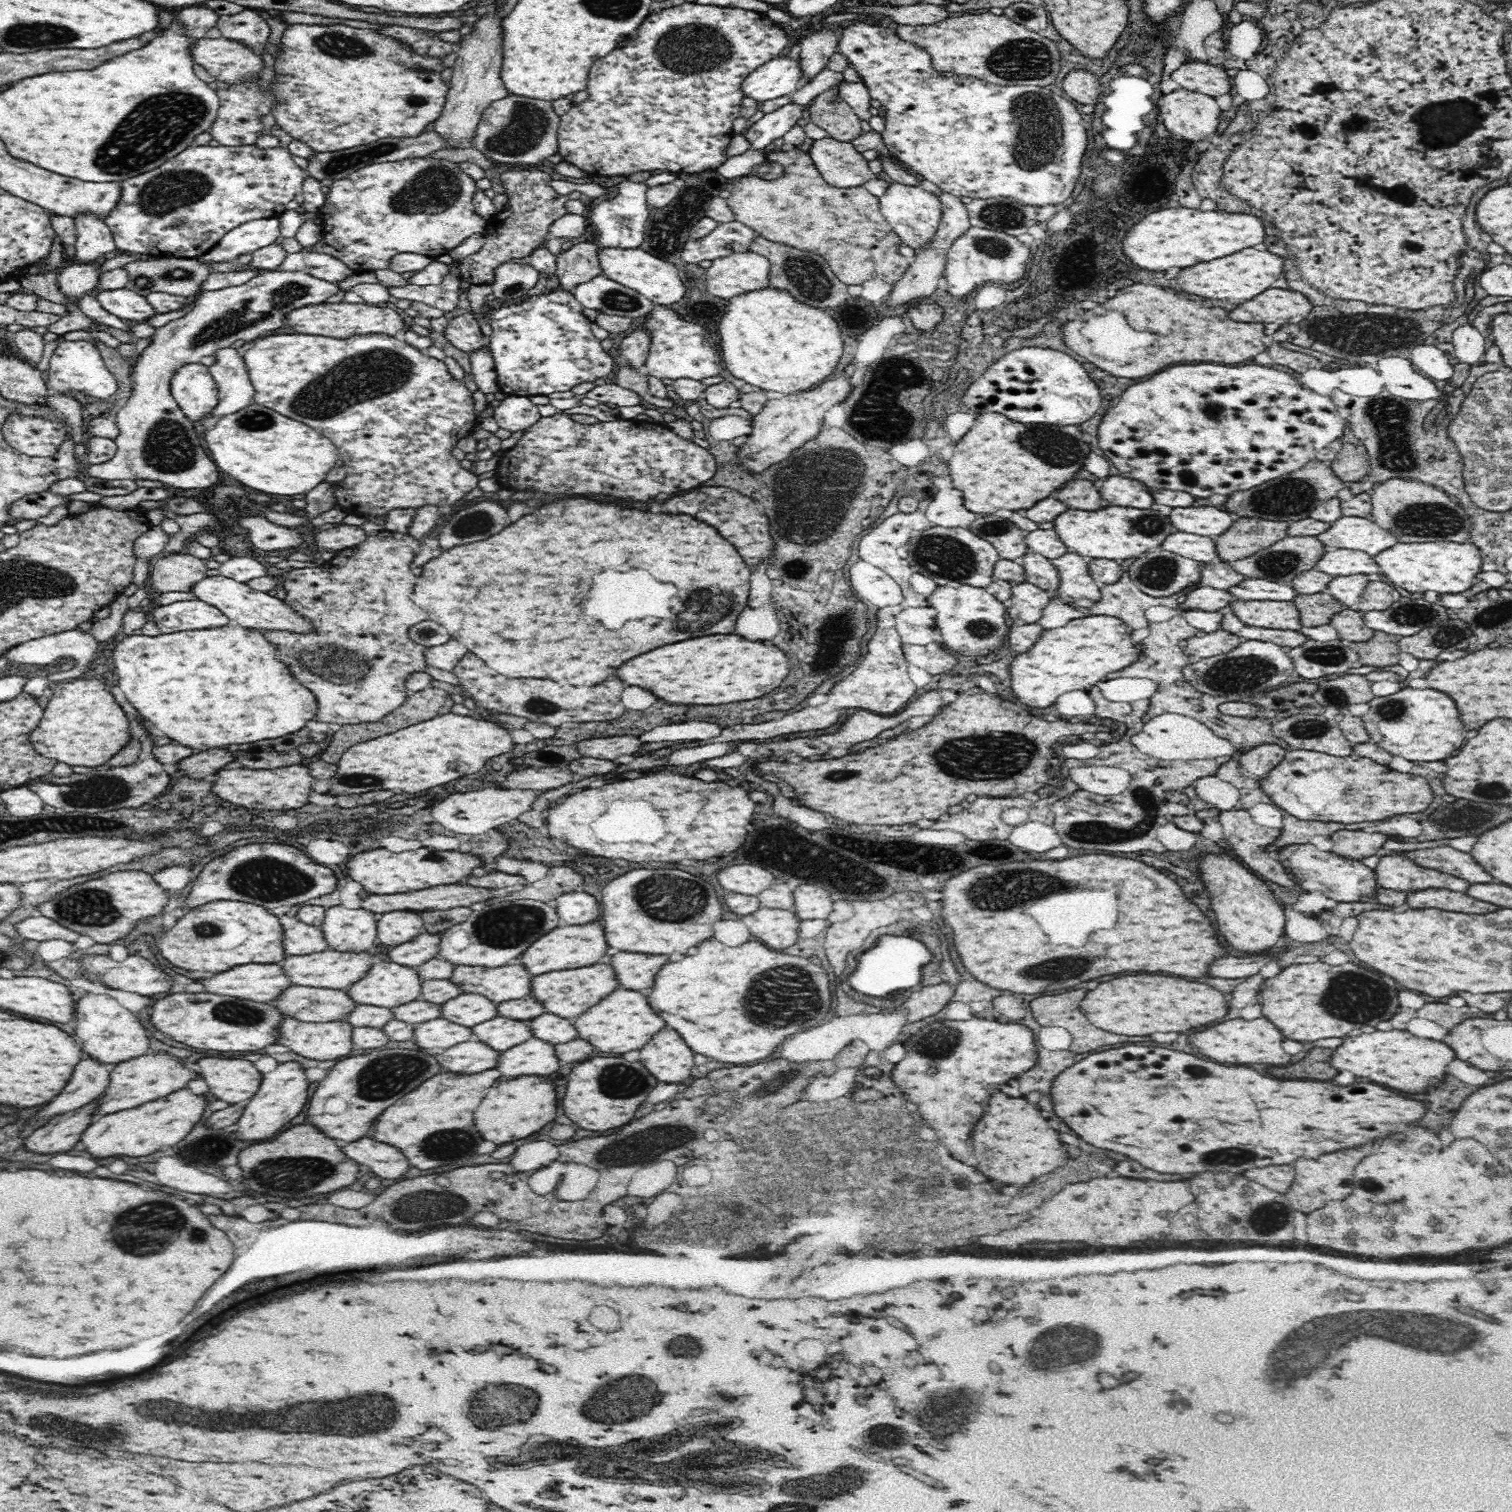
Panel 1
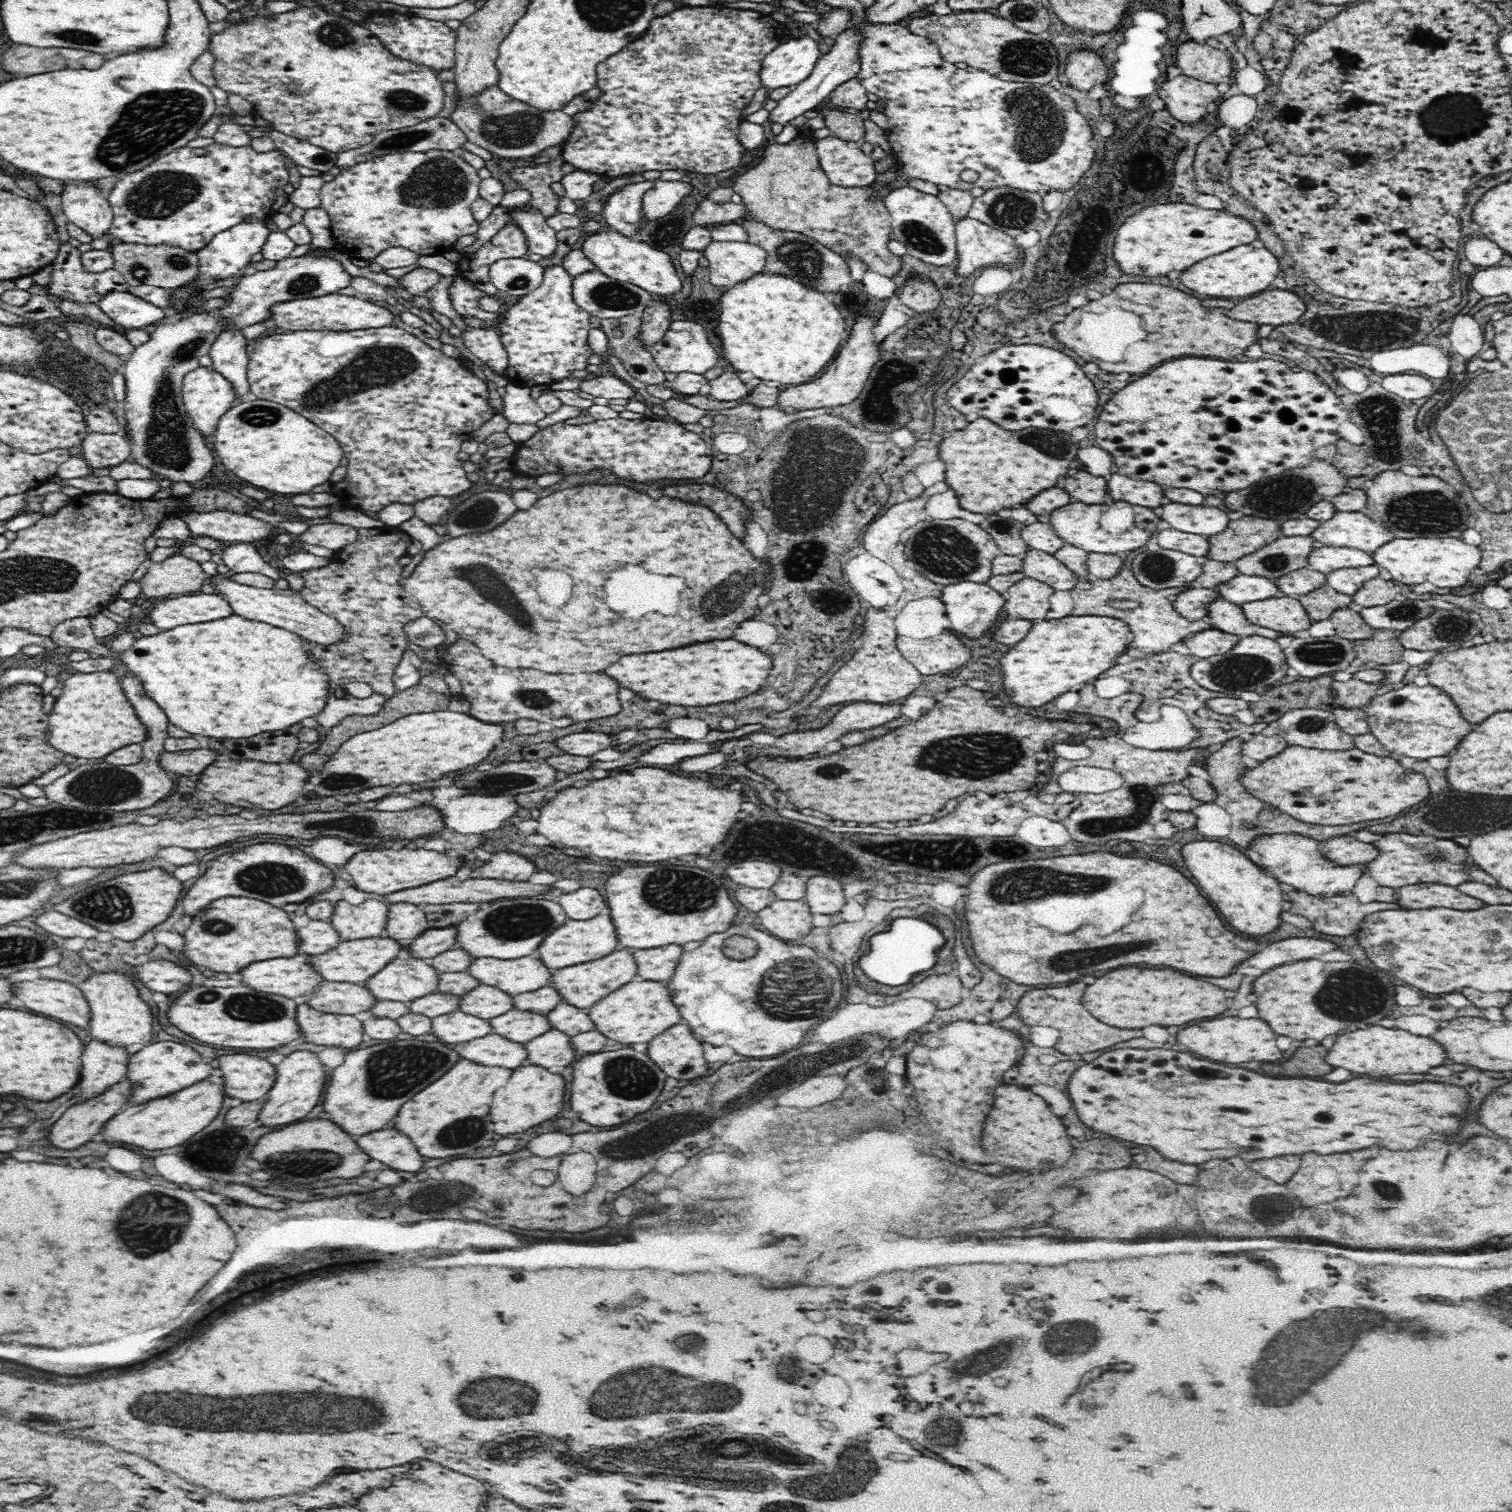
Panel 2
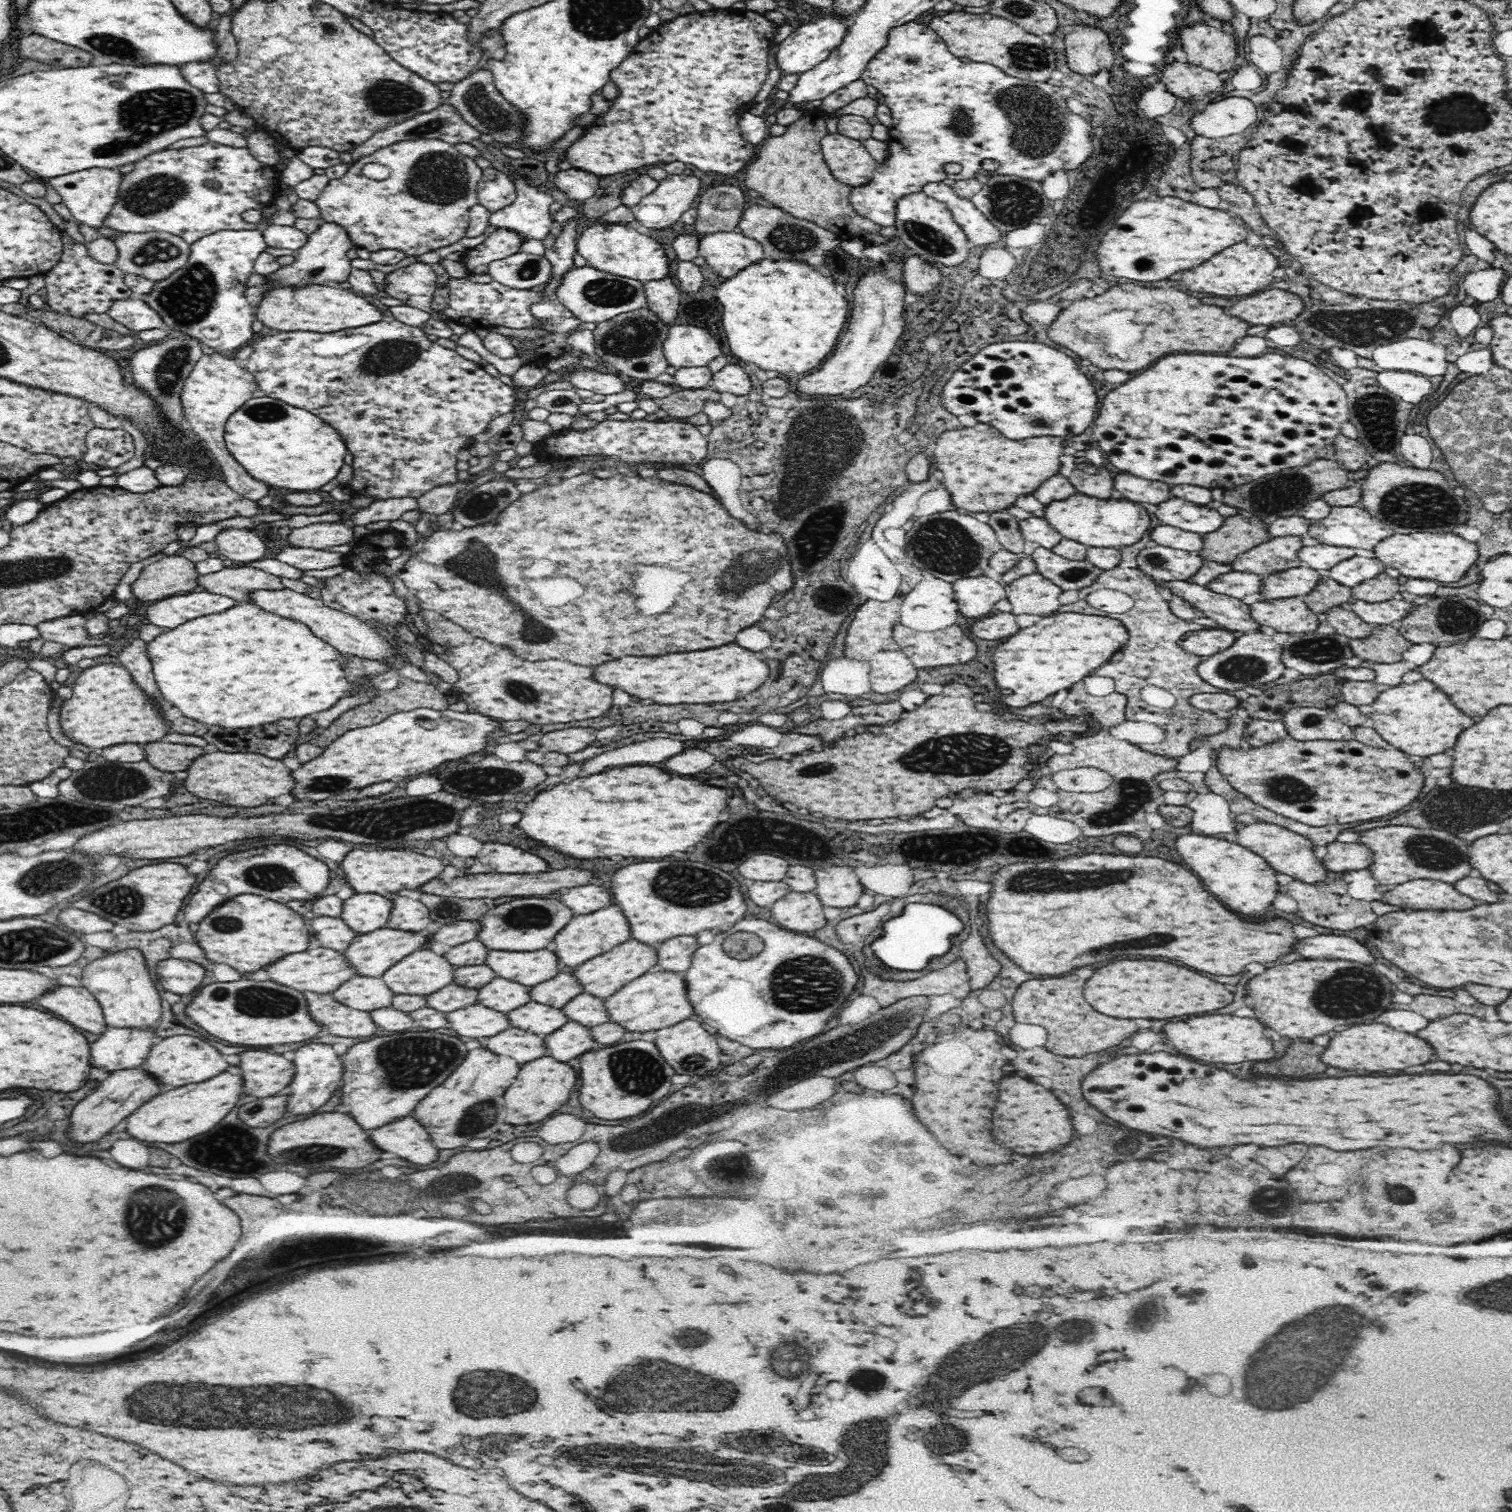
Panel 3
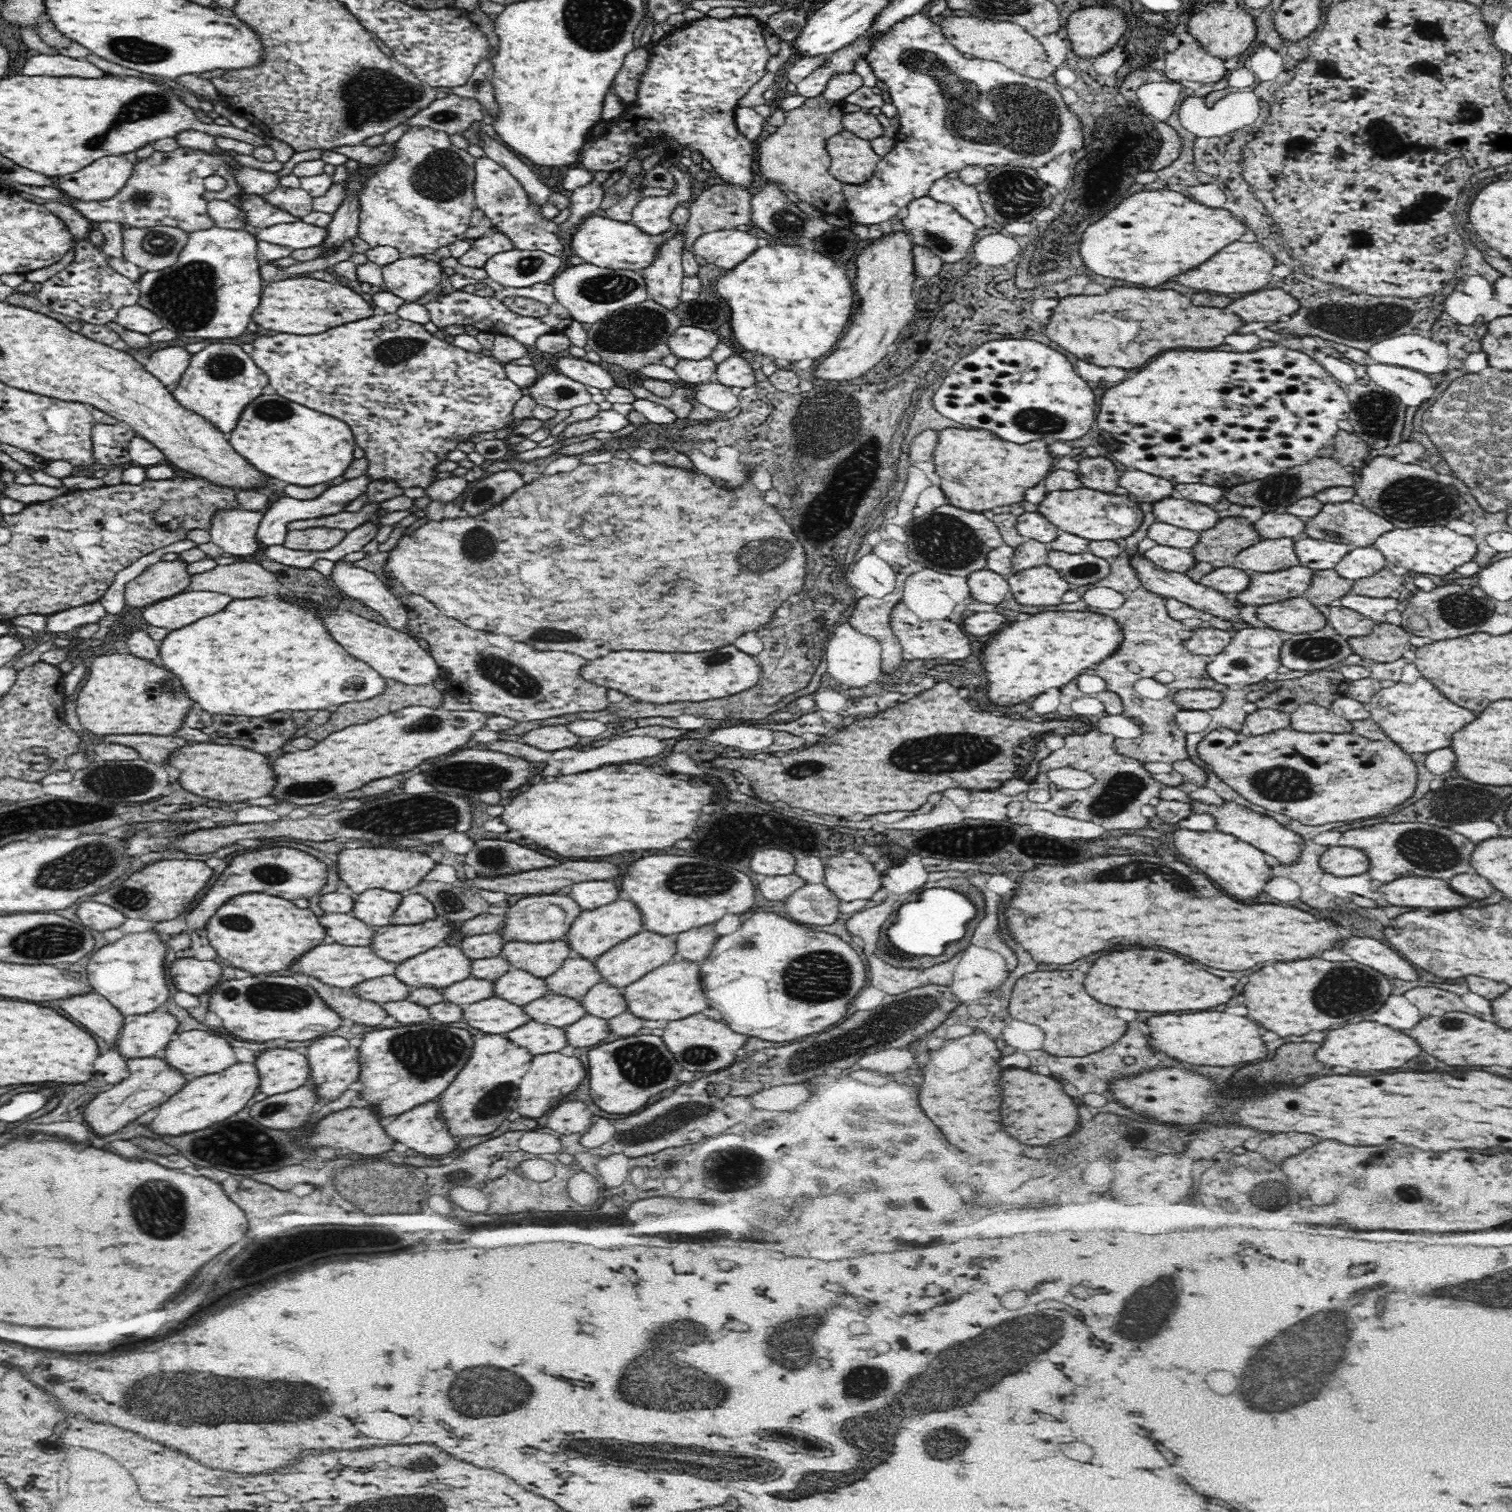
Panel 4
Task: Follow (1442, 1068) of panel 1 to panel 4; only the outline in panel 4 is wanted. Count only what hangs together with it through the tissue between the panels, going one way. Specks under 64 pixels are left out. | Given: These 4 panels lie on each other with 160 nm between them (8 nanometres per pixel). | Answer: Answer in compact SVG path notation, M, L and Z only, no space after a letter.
M1360 1022L1360 1024L1348 1024L1344 1028L1328 1032L1322 1048L1316 1052L1316 1060L1330 1066L1346 1066L1350 1070L1390 1070L1400 1068L1408 1060L1416 1058L1422 1052L1416 1040L1410 1036L1392 1030L1388 1026L1382 1026L1378 1022Z

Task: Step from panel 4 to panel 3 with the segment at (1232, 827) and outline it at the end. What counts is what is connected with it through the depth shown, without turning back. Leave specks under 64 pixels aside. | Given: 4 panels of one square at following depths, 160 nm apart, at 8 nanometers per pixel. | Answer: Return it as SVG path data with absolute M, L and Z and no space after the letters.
M1267 821L1240 824L1234 830L1237 842L1251 849L1252 852L1259 853L1276 872L1288 874L1288 876L1306 884L1323 882L1328 878L1326 874L1329 870L1323 865L1323 861L1314 855L1314 845L1309 838Z

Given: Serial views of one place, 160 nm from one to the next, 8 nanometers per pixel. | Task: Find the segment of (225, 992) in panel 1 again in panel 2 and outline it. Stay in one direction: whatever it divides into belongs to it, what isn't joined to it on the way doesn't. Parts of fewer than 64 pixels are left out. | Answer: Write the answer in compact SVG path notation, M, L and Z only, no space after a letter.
M306 953L292 958L262 960L240 972L244 976L242 982L252 984L252 988L260 988L260 992L299 1000L304 995L314 994L316 988L326 982L326 977L320 975L312 960L314 956Z

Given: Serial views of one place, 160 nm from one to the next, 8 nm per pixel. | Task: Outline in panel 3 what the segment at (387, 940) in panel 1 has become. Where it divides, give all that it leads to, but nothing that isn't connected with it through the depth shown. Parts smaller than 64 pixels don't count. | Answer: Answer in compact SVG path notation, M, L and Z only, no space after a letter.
M399 896L393 902L393 909L386 927L420 932L430 924L430 921L432 920L428 907L423 902Z

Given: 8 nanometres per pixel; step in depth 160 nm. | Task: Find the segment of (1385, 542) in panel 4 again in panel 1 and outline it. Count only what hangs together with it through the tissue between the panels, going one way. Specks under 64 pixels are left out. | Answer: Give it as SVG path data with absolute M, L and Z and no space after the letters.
M1398 542L1390 548L1380 551L1374 560L1379 570L1394 587L1404 588L1408 592L1428 592L1434 590L1443 594L1466 594L1470 586L1480 584L1476 574L1481 572L1481 552L1472 542Z

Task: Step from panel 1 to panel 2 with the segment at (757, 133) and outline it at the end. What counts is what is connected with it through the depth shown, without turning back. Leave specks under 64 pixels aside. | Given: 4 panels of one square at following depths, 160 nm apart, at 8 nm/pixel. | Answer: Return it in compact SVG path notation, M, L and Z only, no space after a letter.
M848 28L844 33L838 34L835 43L828 54L826 54L812 69L808 78L805 78L800 84L777 102L777 106L769 112L770 123L787 125L793 118L802 116L808 110L819 109L830 97L830 93L836 85L850 80L857 76L860 70L860 57L858 57L858 48L863 41L863 36L858 33L860 28Z

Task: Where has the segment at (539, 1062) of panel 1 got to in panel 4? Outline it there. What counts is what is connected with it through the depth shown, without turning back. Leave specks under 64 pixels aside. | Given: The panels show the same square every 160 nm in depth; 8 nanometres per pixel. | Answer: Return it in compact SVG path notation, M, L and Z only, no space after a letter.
M591 1014L584 1015L578 1022L564 1028L567 1044L574 1048L594 1046L608 1038L611 1032L608 1021Z

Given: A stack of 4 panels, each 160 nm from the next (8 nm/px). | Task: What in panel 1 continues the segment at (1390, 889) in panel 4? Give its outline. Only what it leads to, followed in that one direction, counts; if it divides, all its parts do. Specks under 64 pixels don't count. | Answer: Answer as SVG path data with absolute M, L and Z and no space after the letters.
M1443 888L1420 889L1416 892L1408 892L1406 902L1410 908L1444 908L1448 912L1488 912L1492 913L1492 908L1498 908L1490 902L1480 902L1476 898L1470 898L1461 892Z

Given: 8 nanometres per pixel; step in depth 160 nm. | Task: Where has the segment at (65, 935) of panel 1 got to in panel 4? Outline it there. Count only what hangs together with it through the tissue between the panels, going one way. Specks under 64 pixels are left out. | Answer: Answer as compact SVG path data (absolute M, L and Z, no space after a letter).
M94 901L80 903L76 916L82 924L87 925L93 931L98 930L98 932L118 928L126 920L126 916L119 910Z

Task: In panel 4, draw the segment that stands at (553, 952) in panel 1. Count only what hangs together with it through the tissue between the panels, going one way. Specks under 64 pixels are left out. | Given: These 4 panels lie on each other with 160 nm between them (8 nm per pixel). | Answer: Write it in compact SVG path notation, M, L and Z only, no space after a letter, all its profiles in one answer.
M628 896L618 898L617 901L599 906L595 909L583 910L571 924L564 939L571 944L573 956L595 960L608 950L643 930L643 915L638 905L628 899Z

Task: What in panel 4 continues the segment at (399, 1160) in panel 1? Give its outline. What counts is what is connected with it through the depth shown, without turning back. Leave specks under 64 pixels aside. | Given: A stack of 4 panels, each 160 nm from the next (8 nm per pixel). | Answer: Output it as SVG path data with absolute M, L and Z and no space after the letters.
M435 1099L428 1104L420 1104L408 1112L403 1112L385 1121L384 1127L395 1142L402 1142L418 1155L440 1156L458 1152L458 1138L452 1135L446 1119L442 1115L440 1100Z

